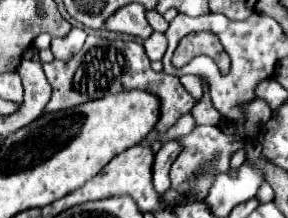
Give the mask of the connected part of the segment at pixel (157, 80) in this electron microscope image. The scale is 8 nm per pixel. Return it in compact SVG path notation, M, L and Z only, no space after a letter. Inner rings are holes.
M90 34L84 48L76 56L72 56L72 60L52 60L50 64L44 64L44 74L52 86L52 98L44 112L74 108L94 98L102 98L104 94L116 94L122 90L146 90L160 96L162 114L156 124L156 130L164 132L196 104L196 98L180 84L176 76L168 76L166 72L154 72L150 68L150 60L144 52L144 46L136 40L106 40Z

